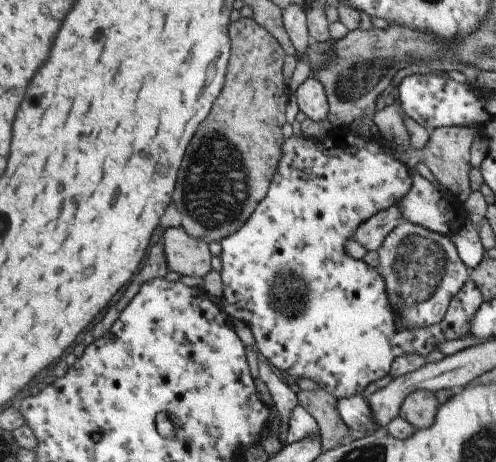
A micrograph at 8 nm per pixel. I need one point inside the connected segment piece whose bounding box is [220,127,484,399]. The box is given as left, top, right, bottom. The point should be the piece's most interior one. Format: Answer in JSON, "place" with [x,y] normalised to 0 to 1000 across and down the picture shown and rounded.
{"place":[635,675]}

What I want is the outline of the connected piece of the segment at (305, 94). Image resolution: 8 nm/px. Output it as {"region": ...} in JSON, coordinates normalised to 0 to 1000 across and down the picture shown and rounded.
{"region":[[[625,162],[601,186],[595,206],[603,238],[613,242],[625,260],[649,264],[659,258],[661,221],[649,177],[641,177],[633,165]]]}

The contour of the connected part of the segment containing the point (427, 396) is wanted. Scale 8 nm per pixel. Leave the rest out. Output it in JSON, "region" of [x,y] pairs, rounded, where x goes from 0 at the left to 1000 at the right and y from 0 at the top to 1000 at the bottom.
{"region":[[[843,842],[829,848],[808,874],[804,900],[847,931],[869,924],[887,883],[871,846]]]}

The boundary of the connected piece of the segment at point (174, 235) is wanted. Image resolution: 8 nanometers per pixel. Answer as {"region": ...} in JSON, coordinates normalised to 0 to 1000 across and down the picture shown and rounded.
{"region":[[[367,489],[329,494],[321,524],[329,526],[335,576],[363,595],[411,602],[427,587],[427,550],[407,515],[387,515]]]}

